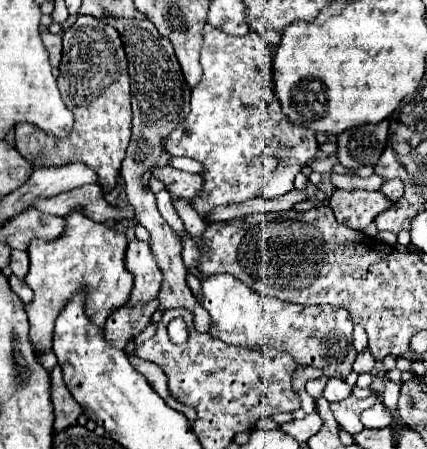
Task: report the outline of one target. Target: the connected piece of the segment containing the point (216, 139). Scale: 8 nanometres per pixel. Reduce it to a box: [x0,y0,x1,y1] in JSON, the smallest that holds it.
[165,30,319,222]

